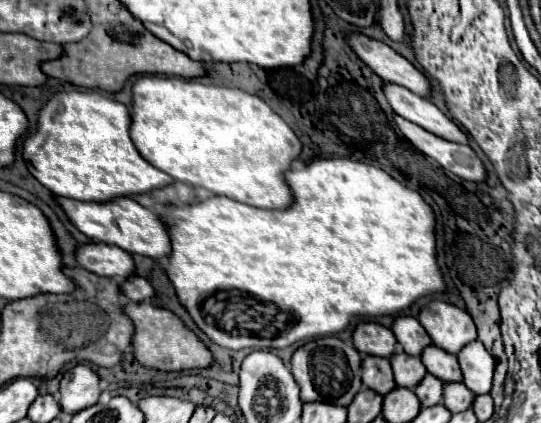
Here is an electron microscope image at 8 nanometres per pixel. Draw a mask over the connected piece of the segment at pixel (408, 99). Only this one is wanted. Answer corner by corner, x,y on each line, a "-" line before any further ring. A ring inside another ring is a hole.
394,83
384,85
384,95
388,97
392,109
400,117
428,129
434,135
440,135
442,139
448,139
454,143
468,143
466,133
428,99
422,99
422,97
414,95
412,91
408,91
400,85
394,85

